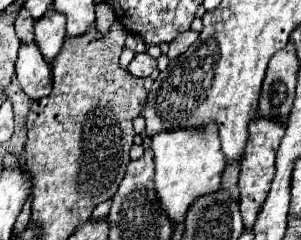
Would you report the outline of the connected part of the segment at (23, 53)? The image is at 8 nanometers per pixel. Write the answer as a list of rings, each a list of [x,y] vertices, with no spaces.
[[[34,41],[28,45],[20,45],[16,59],[16,77],[22,91],[34,101],[46,97],[52,91],[50,63],[44,61]]]

